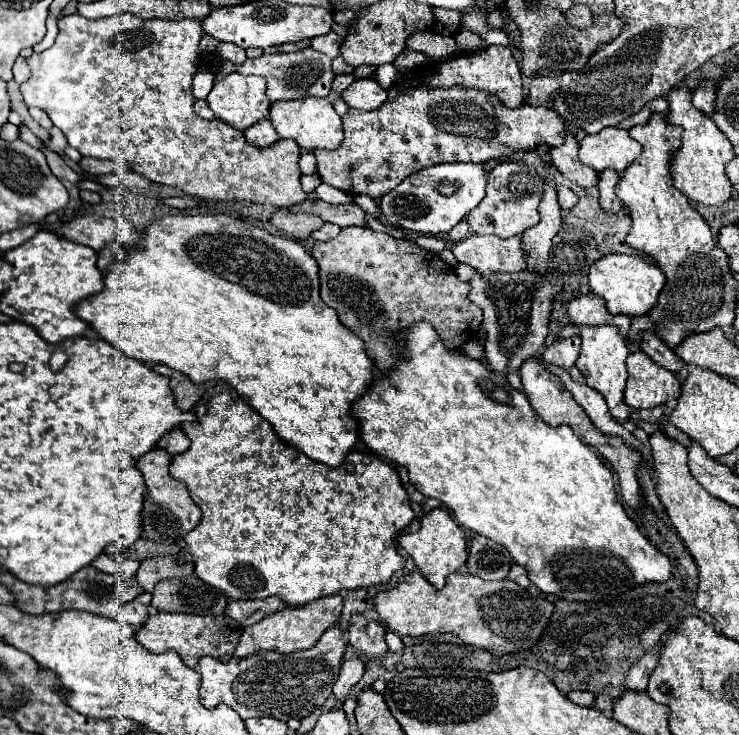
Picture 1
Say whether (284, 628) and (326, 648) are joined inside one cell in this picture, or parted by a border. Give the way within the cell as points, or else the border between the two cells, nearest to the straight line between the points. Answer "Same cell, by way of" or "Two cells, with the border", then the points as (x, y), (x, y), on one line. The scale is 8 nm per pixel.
Two cells, with the border (268, 651), (289, 654), (298, 650), (308, 650), (308, 648), (312, 648), (312, 646), (318, 643), (320, 636), (328, 628), (337, 624)

